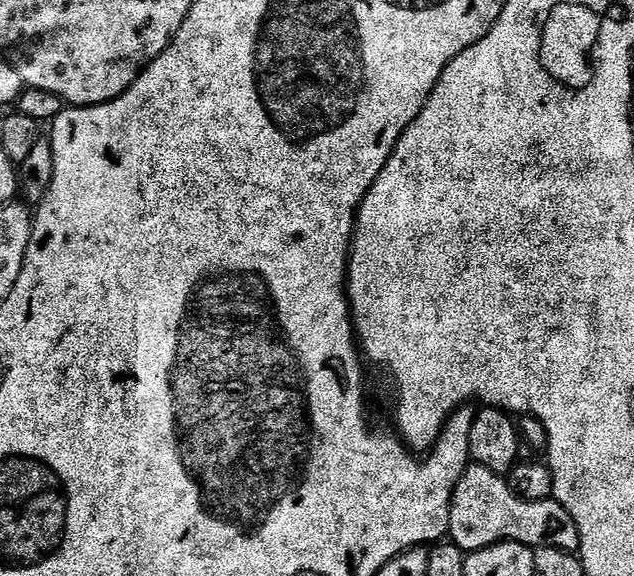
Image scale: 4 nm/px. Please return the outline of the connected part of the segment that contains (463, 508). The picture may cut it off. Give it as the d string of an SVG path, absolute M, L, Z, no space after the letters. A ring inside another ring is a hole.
M473 463L466 468L464 475L460 475L460 483L456 483L448 537L453 545L460 547L467 555L501 541L524 543L533 550L556 547L560 551L577 554L582 543L576 519L568 515L559 501L520 499L503 474L493 473L488 471L488 467Z

